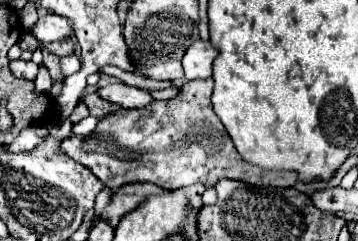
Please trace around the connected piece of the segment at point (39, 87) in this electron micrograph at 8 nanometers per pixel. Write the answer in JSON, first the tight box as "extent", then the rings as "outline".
{"extent":[36,65,52,97],"outline":[[[40,65],[38,75],[36,75],[36,91],[50,97],[50,85],[52,85],[52,79],[50,79],[50,75],[48,75],[46,71],[48,71],[48,69],[46,69],[44,65]]]}

